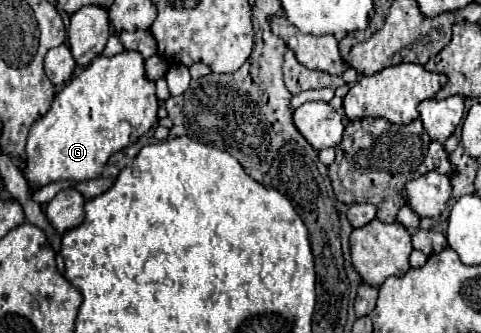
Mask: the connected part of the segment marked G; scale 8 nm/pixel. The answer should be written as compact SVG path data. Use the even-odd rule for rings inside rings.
M138 52L96 58L54 96L50 110L32 124L22 168L30 190L60 180L98 178L114 152L134 144L158 122L156 110L156 88L146 78L144 58Z

